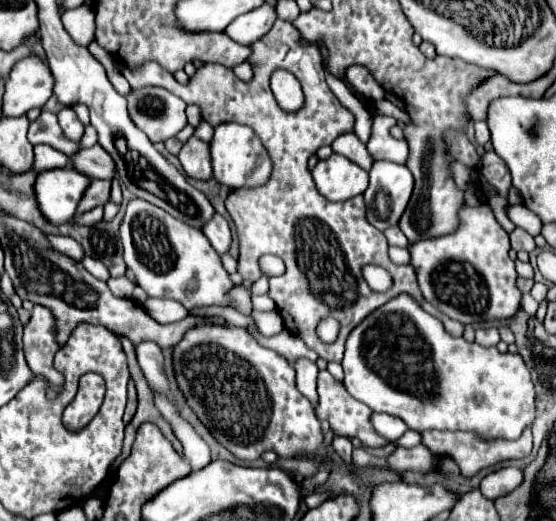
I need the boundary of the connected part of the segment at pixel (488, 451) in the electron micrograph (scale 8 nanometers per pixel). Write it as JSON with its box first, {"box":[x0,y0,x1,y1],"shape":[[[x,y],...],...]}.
{"box":[421,428,531,478],"shape":[[[527,428],[519,440],[491,440],[481,442],[481,438],[475,438],[475,434],[463,434],[463,432],[445,432],[445,430],[425,430],[421,432],[421,444],[427,446],[435,456],[449,456],[455,460],[455,464],[461,468],[461,474],[465,478],[475,476],[479,470],[489,468],[497,462],[511,460],[511,458],[527,458],[531,454],[531,430]]]}

